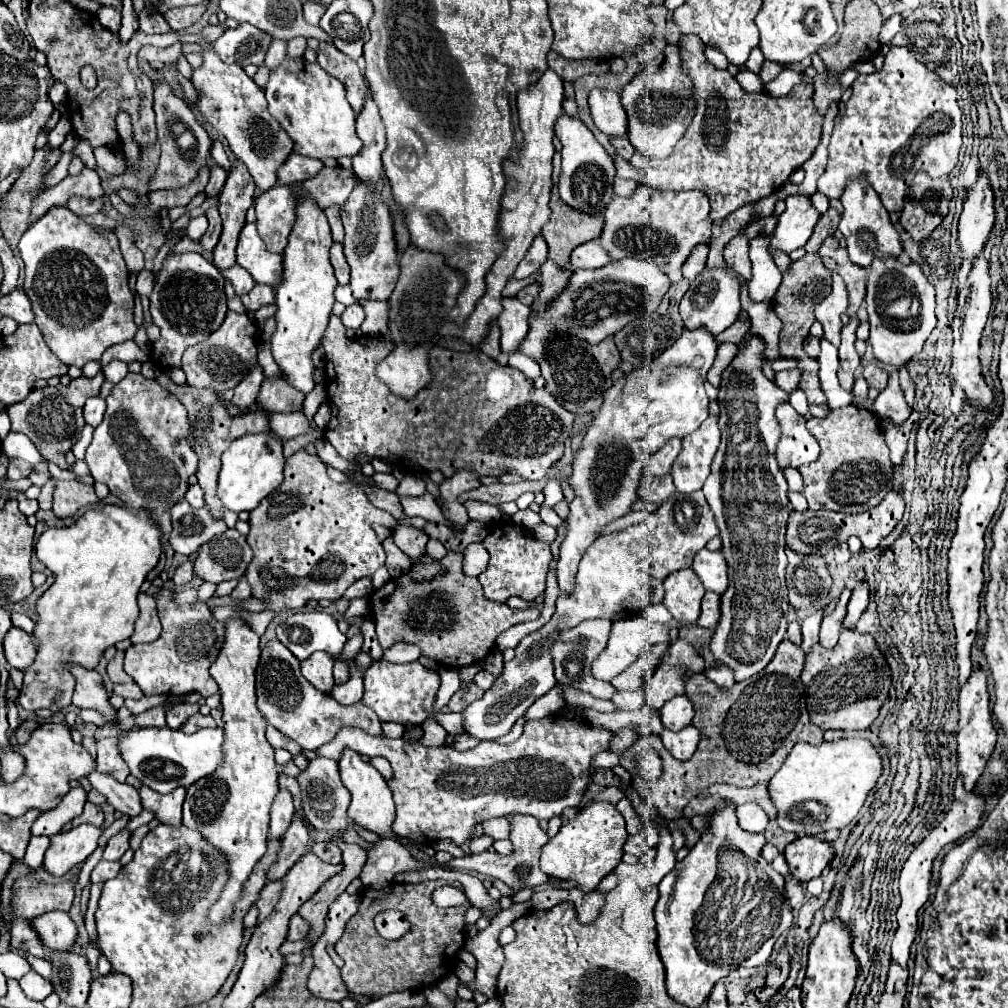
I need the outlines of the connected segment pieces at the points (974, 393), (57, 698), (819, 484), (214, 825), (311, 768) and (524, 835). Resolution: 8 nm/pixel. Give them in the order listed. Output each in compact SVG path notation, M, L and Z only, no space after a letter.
M979 254L977 260L973 262L973 268L969 272L969 278L959 294L959 304L957 304L957 312L955 312L955 320L953 320L953 352L951 352L951 378L955 378L955 382L965 390L965 396L969 398L969 402L973 406L989 406L993 400L993 392L991 388L983 382L981 376L981 366L979 366L979 340L981 340L981 332L985 328L989 310L991 310L991 280L989 280L989 262L985 258L985 254Z
M115 504L91 508L85 514L81 514L71 526L49 528L45 530L45 534L41 534L35 546L35 554L53 572L55 582L37 600L37 626L35 626L37 658L25 670L23 690L19 698L25 710L35 712L39 708L49 708L53 712L61 712L63 708L67 708L71 704L71 696L75 690L75 678L69 674L67 668L69 656L83 656L83 666L95 668L105 648L133 634L133 624L139 616L137 594L147 574L159 562L163 548L161 536L163 534L157 522L151 518L151 514L133 512L125 506L115 506Z
M853 404L831 410L825 418L807 420L809 432L821 446L819 458L799 468L805 482L803 496L809 502L809 510L859 514L875 508L887 496L893 488L893 464L889 462L889 448L879 424L877 414Z
M233 616L225 624L225 642L215 662L211 664L211 676L219 684L221 708L223 708L223 766L211 776L205 776L187 788L183 804L183 824L197 828L203 838L217 848L227 862L229 880L221 890L219 900L209 908L207 922L223 924L233 920L233 906L241 900L245 880L253 872L255 864L267 852L269 810L273 798L279 792L279 770L273 758L273 748L265 738L265 720L257 708L255 672L259 662L259 634L241 616Z
M313 758L313 760L309 760L307 768L299 772L297 782L301 788L301 802L303 802L303 812L305 812L307 820L313 826L325 828L331 834L343 834L343 828L349 824L347 808L351 802L351 794L343 786L343 782L337 774L337 762L329 760L329 758Z
M513 814L513 816L509 816L509 820L511 820L511 842L513 842L513 852L509 856L485 851L463 856L459 860L461 860L461 866L465 870L475 870L475 872L481 872L481 874L487 874L487 876L493 876L493 878L501 878L513 890L511 896L515 896L523 888L535 888L535 886L549 882L549 876L539 870L539 854L541 854L541 848L547 844L549 838L539 828L539 824L533 816Z

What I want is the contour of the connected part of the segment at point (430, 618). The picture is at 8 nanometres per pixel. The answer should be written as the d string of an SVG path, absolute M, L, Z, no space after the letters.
M447 552L441 560L433 560L425 554L417 564L441 564L445 572L429 580L413 580L411 572L407 572L395 580L389 580L371 594L373 622L377 626L377 638L383 650L397 642L415 644L421 648L423 656L449 668L463 668L481 662L493 650L495 638L501 632L539 616L535 606L533 610L515 610L507 604L485 600L479 580L463 572L461 552Z

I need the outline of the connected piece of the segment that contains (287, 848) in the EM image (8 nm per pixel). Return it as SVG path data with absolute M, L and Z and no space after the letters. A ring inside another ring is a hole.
M295 814L291 828L285 832L285 836L283 836L283 840L281 840L281 848L279 848L277 860L275 860L275 862L271 864L271 868L267 870L267 880L269 880L269 882L281 880L281 878L287 874L287 870L299 860L299 856L307 852L309 842L311 842L311 838L309 838L309 834L307 834L305 822L301 820L299 814Z

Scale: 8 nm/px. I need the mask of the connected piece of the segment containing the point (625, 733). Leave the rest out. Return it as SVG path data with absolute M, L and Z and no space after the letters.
M624 727L615 733L611 740L611 746L609 750L612 752L623 753L629 749L638 738L638 734L635 727Z

